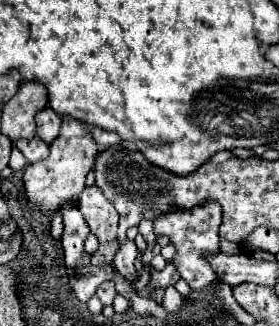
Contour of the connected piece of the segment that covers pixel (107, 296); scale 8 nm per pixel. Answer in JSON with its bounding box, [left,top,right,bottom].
[96,282,116,306]

